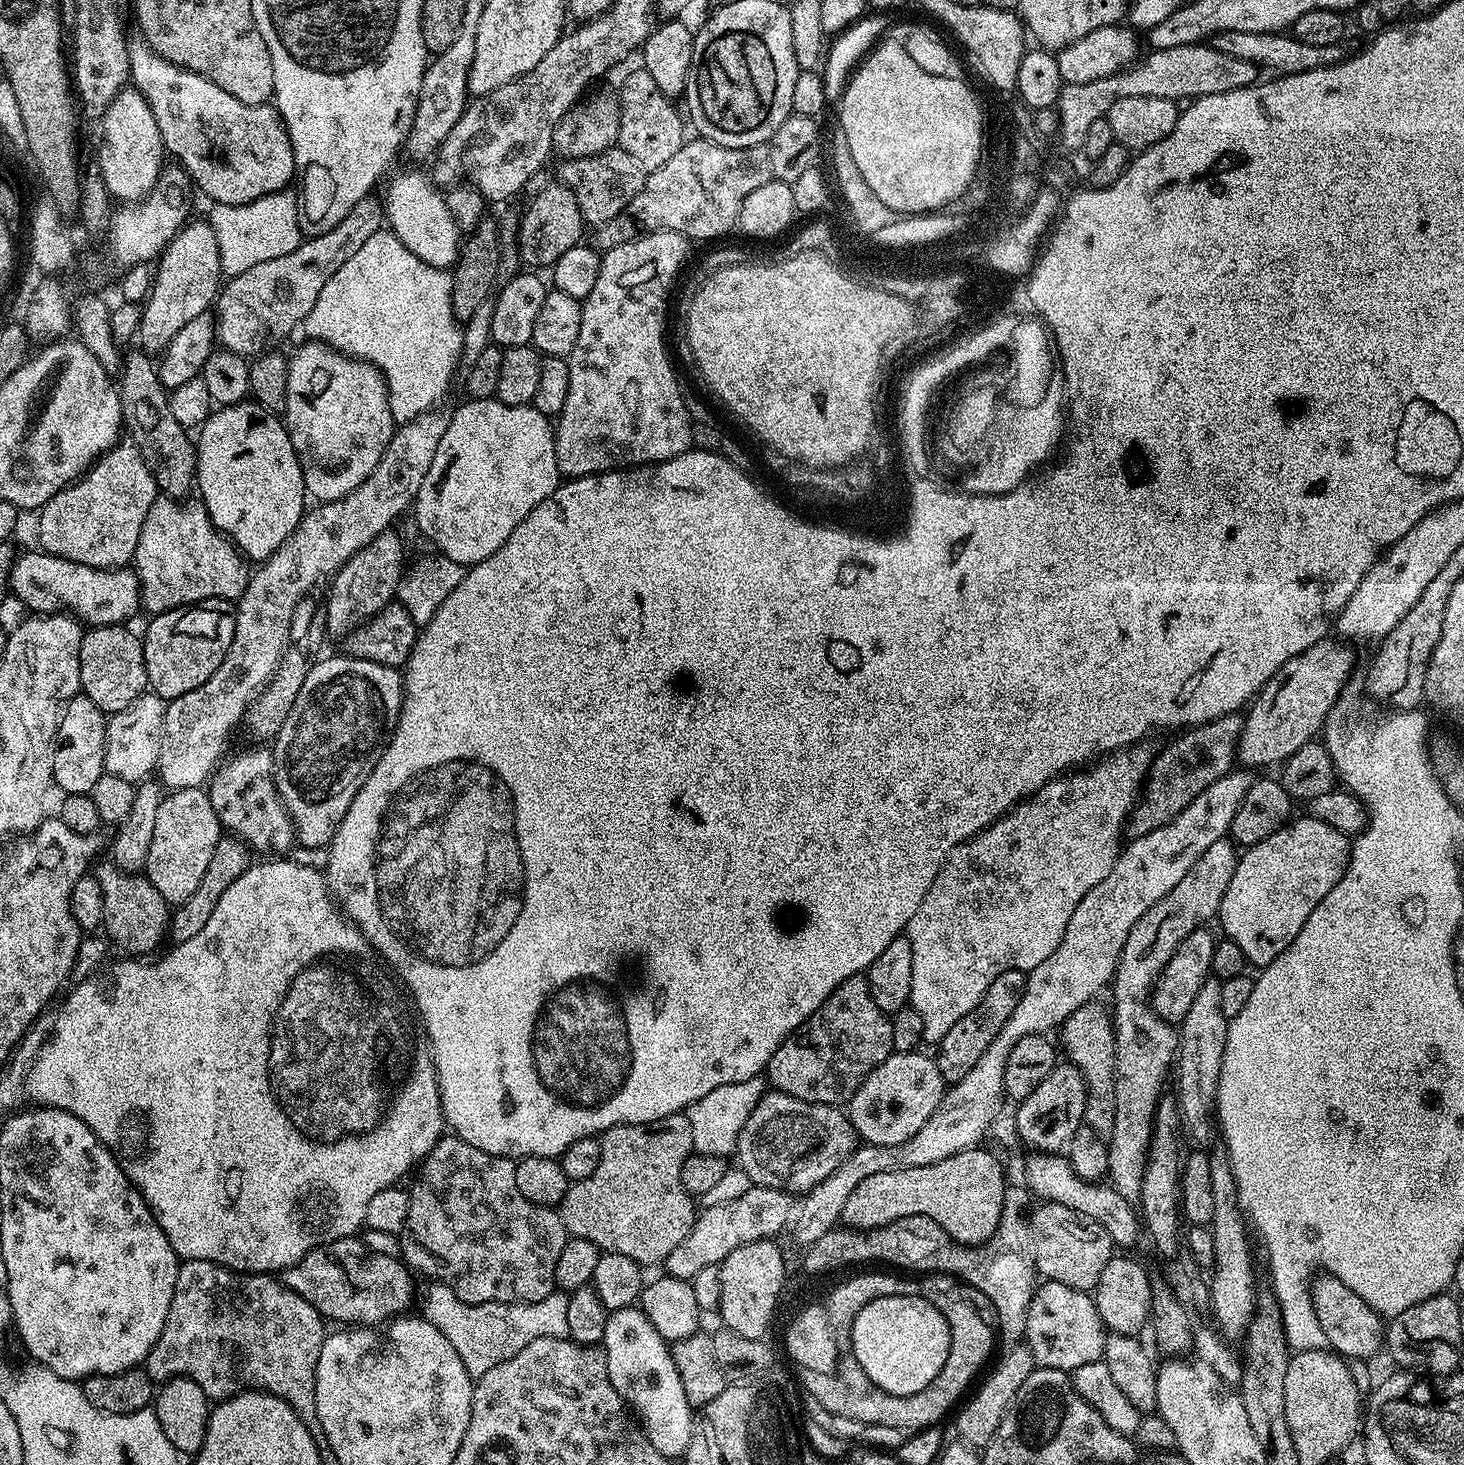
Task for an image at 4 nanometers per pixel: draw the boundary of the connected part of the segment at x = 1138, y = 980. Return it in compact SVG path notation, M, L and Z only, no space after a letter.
M1225 838L1214 842L1206 854L1186 870L1186 878L1170 890L1138 922L1134 922L1134 930L1130 930L1130 938L1126 938L1126 946L1122 946L1120 957L1116 963L1116 975L1112 977L1110 993L1112 992L1112 1004L1110 1003L1110 1015L1112 1027L1116 1029L1116 1041L1114 1042L1114 1130L1106 1138L1108 1146L1108 1174L1107 1179L1111 1187L1122 1194L1122 1198L1128 1201L1139 1201L1142 1190L1142 1174L1146 1174L1146 1162L1148 1151L1152 1141L1154 1130L1154 1118L1158 1110L1158 1102L1165 1095L1164 1083L1169 1083L1170 1073L1174 1068L1174 1061L1178 1055L1180 1037L1177 1029L1167 1024L1163 1018L1152 1009L1152 988L1156 979L1164 973L1164 967L1174 958L1178 946L1194 930L1205 927L1208 919L1215 917L1220 911L1222 894L1226 894L1226 886L1230 886L1230 878L1234 878L1236 861L1238 859L1238 848L1231 839Z

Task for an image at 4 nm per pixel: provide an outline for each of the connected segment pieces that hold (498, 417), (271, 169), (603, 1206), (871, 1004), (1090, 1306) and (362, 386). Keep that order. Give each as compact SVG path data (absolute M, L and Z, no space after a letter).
M495 398L469 399L467 403L461 406L460 412L458 410L452 412L450 428L446 430L446 434L442 434L442 442L438 442L438 450L434 453L434 462L430 462L430 471L426 473L426 478L422 482L422 490L418 490L416 495L414 513L416 512L417 526L424 531L426 539L432 540L433 546L436 547L433 549L439 555L450 558L459 564L471 566L490 558L490 554L494 554L494 550L498 550L502 546L502 542L506 542L506 538L510 538L510 534L514 534L518 522L522 522L522 518L526 518L526 514L530 514L530 510L534 510L534 506L538 506L538 502L542 502L554 494L554 490L562 483L562 477L556 461L556 433L551 419L542 418L536 408L527 404L510 406Z
M143 38L128 41L128 74L131 87L146 98L154 114L154 122L158 122L158 134L162 134L165 153L171 159L172 156L176 159L173 161L183 168L195 187L197 184L209 196L209 201L217 204L249 204L260 196L285 191L291 180L293 183L292 143L280 113L271 103L238 102L238 98L234 98L234 94L226 94L222 86L214 86L214 82L179 68L177 64L166 62Z
M675 1112L649 1124L615 1124L599 1137L600 1157L590 1178L575 1181L558 1205L564 1229L569 1237L586 1238L601 1252L626 1254L642 1266L663 1265L665 1258L690 1234L698 1215L694 1198L682 1186L682 1162L693 1155L690 1118L684 1112Z
M863 975L851 976L833 990L830 998L826 998L826 1002L822 1002L822 1006L818 1006L818 1010L814 1010L814 1014L802 1022L802 1026L795 1028L780 1043L778 1050L774 1050L766 1069L766 1080L775 1091L785 1092L802 1102L844 1106L860 1089L860 1083L879 1064L886 1062L892 1053L892 1021L889 1013L883 1012L876 1005Z
M1044 1280L1037 1287L1028 1313L1022 1318L1022 1327L1032 1359L1041 1368L1057 1368L1071 1374L1078 1366L1086 1366L1104 1355L1106 1329L1100 1321L1095 1299L1087 1292L1062 1286L1062 1282Z
M304 342L296 353L291 353L282 419L302 466L304 491L311 499L313 496L316 502L340 500L350 494L350 490L362 486L374 466L378 466L392 433L398 427L390 410L384 375L372 364L355 360L353 356L345 356L323 342Z

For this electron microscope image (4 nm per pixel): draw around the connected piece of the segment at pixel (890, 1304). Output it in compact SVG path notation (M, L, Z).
M923 1295L874 1298L874 1302L866 1302L858 1310L858 1318L854 1318L850 1329L850 1355L862 1366L870 1382L895 1396L926 1390L952 1349L952 1331L946 1318L935 1303L924 1299Z

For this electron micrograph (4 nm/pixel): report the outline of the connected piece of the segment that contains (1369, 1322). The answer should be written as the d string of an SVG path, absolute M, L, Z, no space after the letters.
M1316 1274L1310 1280L1310 1297L1318 1323L1326 1334L1327 1347L1349 1361L1371 1361L1376 1351L1386 1344L1386 1324L1380 1313L1374 1311L1346 1282L1336 1276Z

